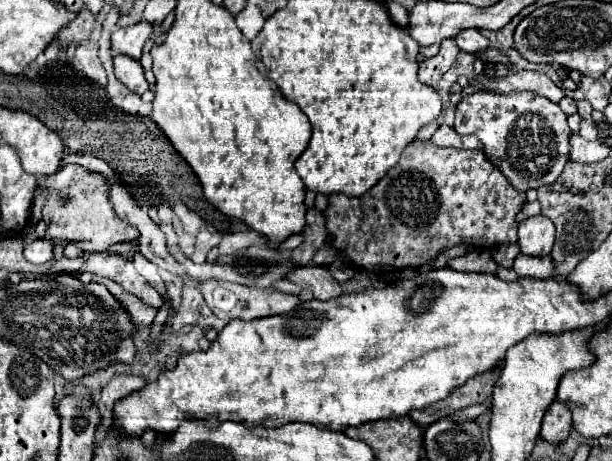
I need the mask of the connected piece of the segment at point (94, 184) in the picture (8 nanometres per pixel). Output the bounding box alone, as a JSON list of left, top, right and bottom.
[36,164,140,252]

